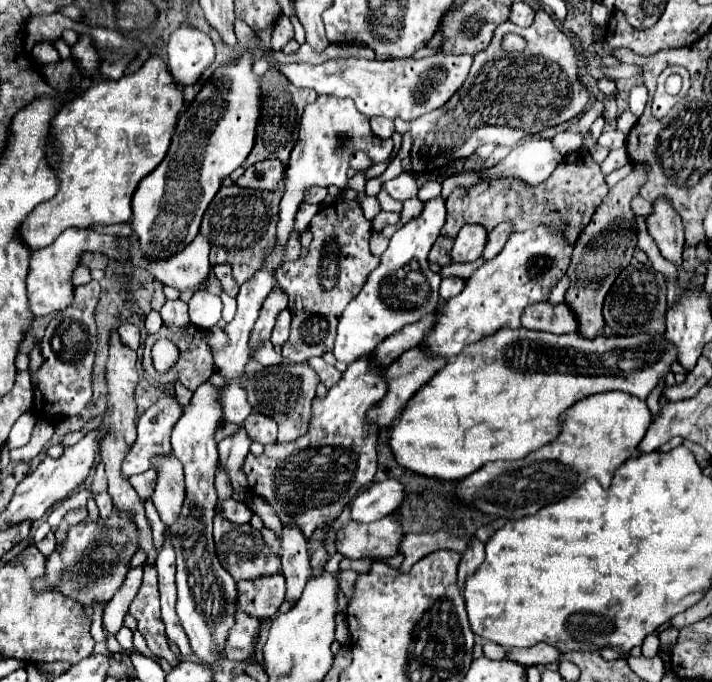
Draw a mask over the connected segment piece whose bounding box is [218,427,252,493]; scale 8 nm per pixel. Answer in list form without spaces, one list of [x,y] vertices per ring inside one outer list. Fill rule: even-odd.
[[[240,427],[234,435],[226,437],[224,441],[218,443],[218,453],[220,453],[220,465],[228,471],[234,491],[244,493],[246,483],[244,483],[244,473],[240,471],[240,465],[244,463],[244,457],[250,449],[250,437],[244,427]]]

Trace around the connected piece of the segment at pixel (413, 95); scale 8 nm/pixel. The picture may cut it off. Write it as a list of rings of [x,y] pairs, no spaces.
[[[436,53],[424,59],[392,59],[392,61],[368,61],[368,59],[330,59],[320,65],[308,63],[276,63],[276,69],[296,87],[314,89],[318,95],[350,97],[356,107],[368,117],[400,117],[402,121],[414,121],[424,113],[442,107],[464,83],[472,65],[472,55],[444,55]]]

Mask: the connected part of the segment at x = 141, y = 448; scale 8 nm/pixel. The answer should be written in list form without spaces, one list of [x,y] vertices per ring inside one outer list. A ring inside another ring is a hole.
[[[160,397],[156,405],[152,405],[136,425],[136,441],[130,447],[128,455],[122,461],[122,475],[128,479],[136,473],[144,473],[152,467],[152,459],[156,455],[168,455],[170,447],[170,433],[180,419],[184,407],[178,403],[176,397]]]

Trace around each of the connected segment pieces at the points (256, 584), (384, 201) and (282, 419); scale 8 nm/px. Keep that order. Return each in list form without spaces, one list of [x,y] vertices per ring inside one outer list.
[[[270,575],[264,579],[252,579],[252,581],[238,581],[238,607],[254,617],[270,617],[276,615],[278,607],[284,603],[286,583],[284,577]]]
[[[381,188],[379,194],[377,195],[377,199],[381,209],[384,211],[397,213],[402,211],[403,203],[392,199],[383,188]]]
[[[280,363],[272,367],[262,367],[246,379],[248,403],[254,411],[272,417],[278,423],[278,443],[296,441],[304,431],[308,431],[310,405],[316,395],[318,375],[308,363]]]

